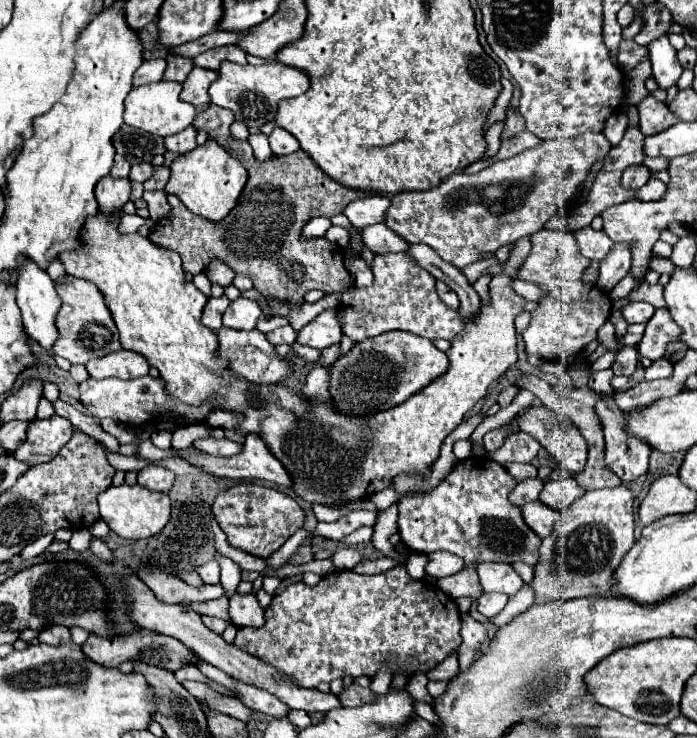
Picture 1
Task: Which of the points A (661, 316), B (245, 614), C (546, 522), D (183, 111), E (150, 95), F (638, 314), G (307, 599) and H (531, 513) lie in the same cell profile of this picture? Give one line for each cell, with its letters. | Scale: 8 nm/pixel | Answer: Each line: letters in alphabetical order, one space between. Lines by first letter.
A
B
C H
D E
F
G

